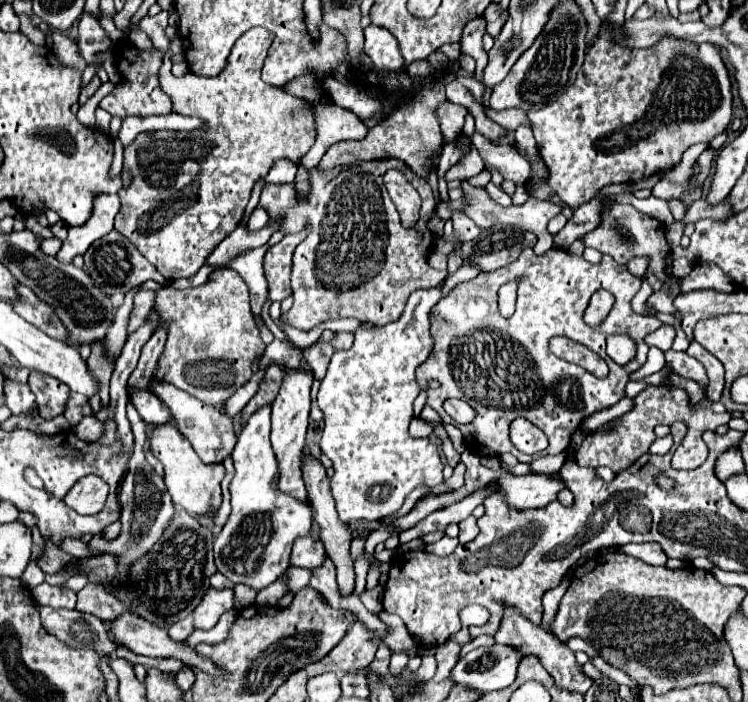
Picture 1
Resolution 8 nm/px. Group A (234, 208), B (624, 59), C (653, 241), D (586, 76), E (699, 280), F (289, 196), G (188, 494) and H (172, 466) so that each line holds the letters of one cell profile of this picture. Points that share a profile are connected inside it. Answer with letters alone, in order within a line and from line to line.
A
B D
C
E
F
G H

